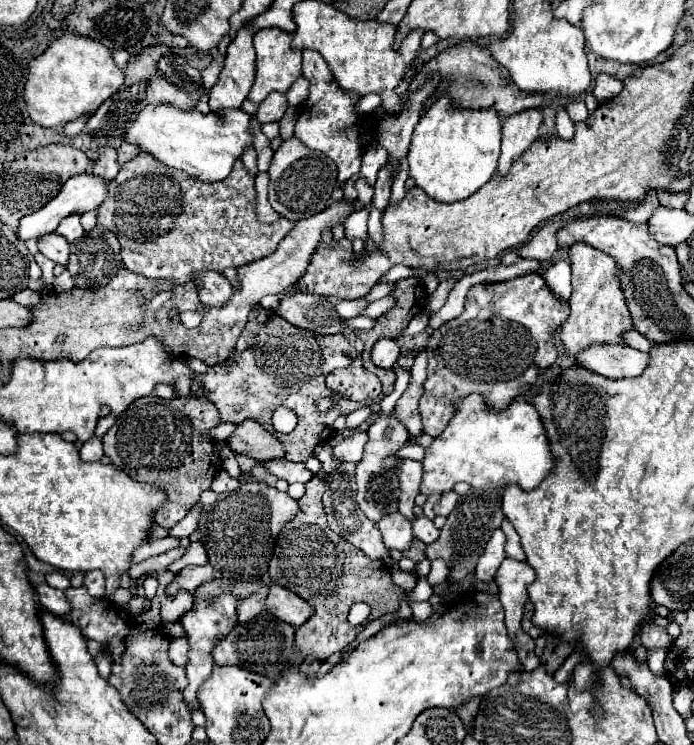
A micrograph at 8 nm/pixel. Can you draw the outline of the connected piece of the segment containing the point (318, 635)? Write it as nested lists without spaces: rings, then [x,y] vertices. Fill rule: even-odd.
[[[320,477],[306,483],[306,493],[298,501],[300,511],[282,527],[268,569],[272,583],[292,589],[314,607],[310,621],[296,629],[296,647],[302,651],[302,655],[310,655],[320,661],[328,659],[336,651],[342,651],[366,627],[366,623],[356,627],[348,623],[346,617],[354,603],[368,603],[372,609],[370,617],[378,619],[386,613],[394,613],[404,593],[402,589],[394,587],[390,571],[382,561],[368,559],[362,551],[354,549],[354,545],[330,529],[322,509],[322,493],[324,481]]]

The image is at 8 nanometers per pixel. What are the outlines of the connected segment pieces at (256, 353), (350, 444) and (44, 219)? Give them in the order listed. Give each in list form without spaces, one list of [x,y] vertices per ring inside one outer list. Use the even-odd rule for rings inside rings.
[[[254,305],[248,315],[248,325],[236,341],[232,355],[218,365],[208,367],[204,375],[194,375],[190,393],[196,397],[208,397],[222,421],[238,423],[244,419],[254,419],[284,445],[284,457],[294,463],[304,463],[314,457],[318,443],[324,443],[334,433],[332,423],[338,415],[352,413],[354,409],[372,403],[346,403],[342,411],[318,413],[314,401],[320,397],[330,397],[332,391],[325,383],[326,375],[337,368],[346,368],[357,353],[349,341],[340,333],[319,335],[302,330],[276,316],[274,311],[266,311]],[[256,309],[256,313],[254,313]],[[280,321],[280,323],[278,323]],[[294,333],[294,335],[291,335]],[[278,405],[286,405],[298,413],[298,425],[288,434],[276,433],[270,425],[270,415]]]
[[[352,429],[352,433],[334,447],[334,457],[340,461],[360,461],[364,455],[366,441],[368,441],[366,431]]]
[[[80,173],[80,175],[70,177],[64,183],[64,187],[60,189],[60,193],[46,207],[38,209],[36,213],[32,213],[20,221],[20,227],[18,227],[20,239],[26,241],[30,237],[42,237],[44,233],[52,233],[64,217],[68,217],[72,213],[86,213],[86,211],[100,207],[100,203],[106,199],[106,191],[108,191],[108,181],[104,177],[94,175],[94,173]]]

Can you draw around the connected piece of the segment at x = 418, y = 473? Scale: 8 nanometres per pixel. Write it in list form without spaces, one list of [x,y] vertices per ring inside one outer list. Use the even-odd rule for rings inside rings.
[[[400,459],[396,467],[398,467],[398,483],[400,483],[398,511],[412,521],[414,519],[414,513],[412,513],[414,499],[418,495],[418,487],[422,481],[422,465],[420,465],[420,461]]]

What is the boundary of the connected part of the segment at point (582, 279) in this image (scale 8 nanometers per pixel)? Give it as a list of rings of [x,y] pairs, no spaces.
[[[574,243],[568,251],[572,265],[572,297],[570,297],[570,317],[560,327],[560,337],[564,341],[566,353],[576,357],[582,349],[592,343],[622,343],[622,333],[632,329],[628,305],[624,291],[620,287],[618,263],[604,251],[594,249],[586,243]]]

